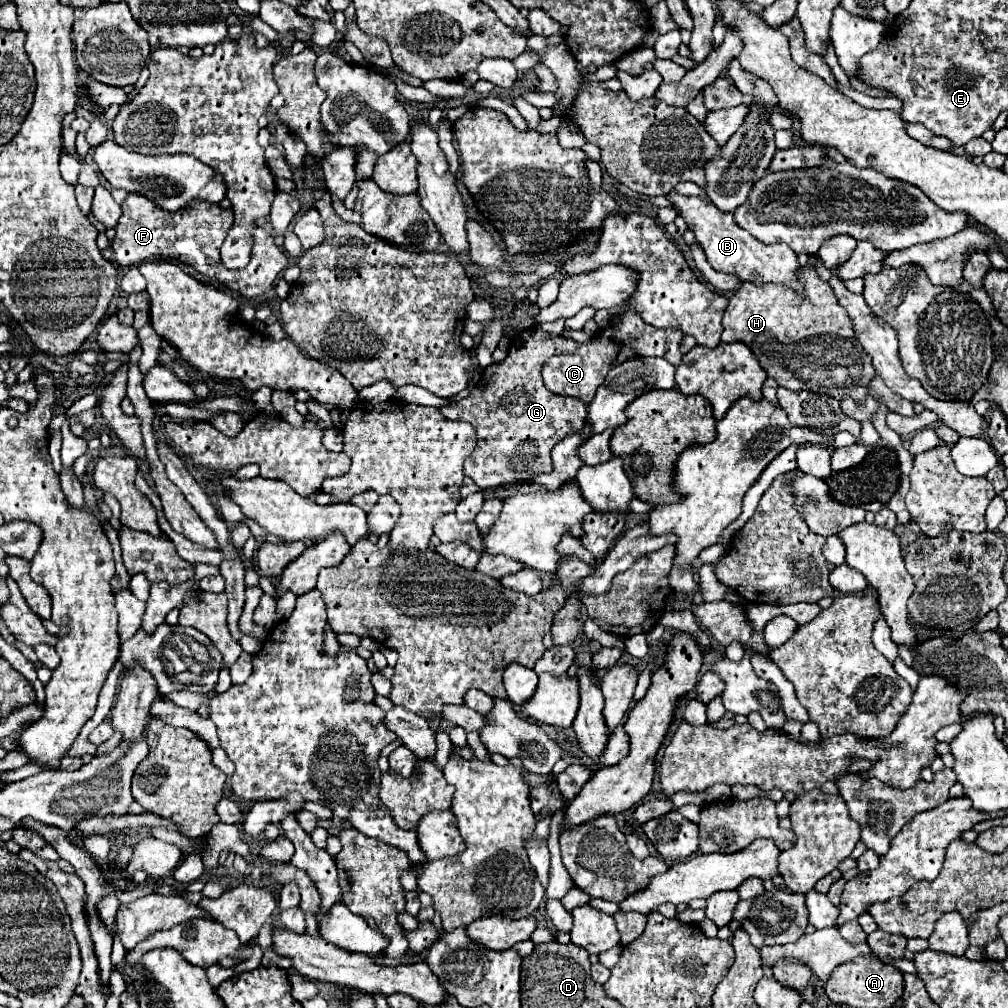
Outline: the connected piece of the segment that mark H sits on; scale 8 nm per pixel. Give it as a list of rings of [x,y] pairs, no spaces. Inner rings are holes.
[[[810,257],[808,265],[800,267],[798,279],[800,283],[804,283],[802,295],[792,291],[792,287],[776,283],[766,283],[760,287],[752,283],[742,283],[742,287],[730,297],[730,303],[724,311],[722,319],[724,331],[720,337],[722,343],[730,341],[746,343],[758,357],[760,365],[766,369],[768,377],[776,379],[778,385],[784,385],[786,389],[820,391],[832,395],[838,401],[850,397],[856,403],[862,403],[868,397],[868,385],[874,377],[874,367],[868,353],[860,347],[860,343],[856,343],[852,319],[848,319],[848,313],[844,311],[844,307],[840,307],[836,295],[832,295],[832,287],[828,287],[828,281],[820,279],[816,271],[816,257]]]

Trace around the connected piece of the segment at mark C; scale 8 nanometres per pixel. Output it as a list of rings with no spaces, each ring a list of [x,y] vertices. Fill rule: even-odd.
[[[626,309],[622,319],[610,319],[608,327],[600,331],[592,343],[580,345],[574,353],[564,353],[548,359],[542,367],[544,385],[556,395],[576,395],[584,403],[590,403],[596,389],[604,383],[604,375],[618,363],[632,357],[664,357],[672,365],[680,365],[682,353],[678,349],[682,333],[676,329],[656,329],[640,319],[634,309]]]

